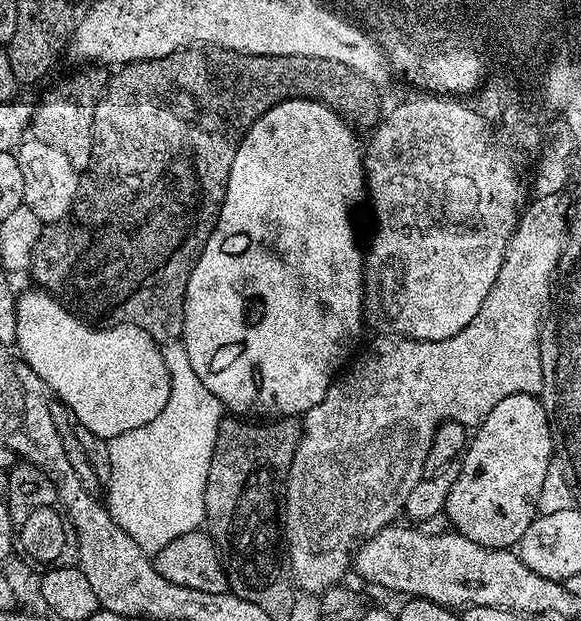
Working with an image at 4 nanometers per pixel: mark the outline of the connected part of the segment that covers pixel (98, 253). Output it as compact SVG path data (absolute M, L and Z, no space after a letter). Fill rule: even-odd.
M195 46L184 48L181 52L173 52L159 60L137 60L135 64L123 64L118 72L109 77L106 82L106 93L100 98L94 115L94 145L90 167L78 182L78 197L70 212L57 224L45 225L38 245L34 247L32 273L35 285L41 286L51 294L57 294L68 302L79 317L93 322L98 326L125 326L131 324L143 328L151 338L159 342L169 342L181 337L184 326L184 302L188 290L188 278L194 269L196 254L204 250L208 238L218 221L218 215L224 202L228 174L232 166L232 158L236 158L236 150L246 137L246 131L266 113L272 106L282 100L321 100L339 116L344 114L372 114L374 106L384 106L383 97L374 100L374 92L370 92L370 84L366 80L358 80L354 72L348 72L347 67L340 62L321 60L320 58L304 58L303 56L249 56L243 52L233 52L227 48L213 46ZM346 82L348 96L352 102L346 104Z

